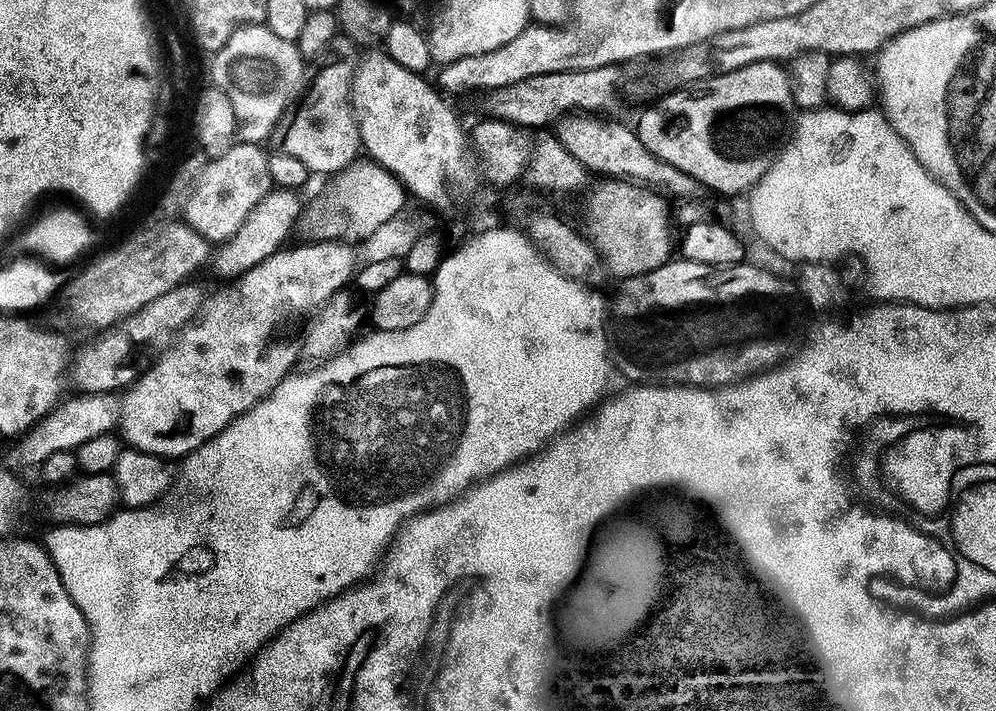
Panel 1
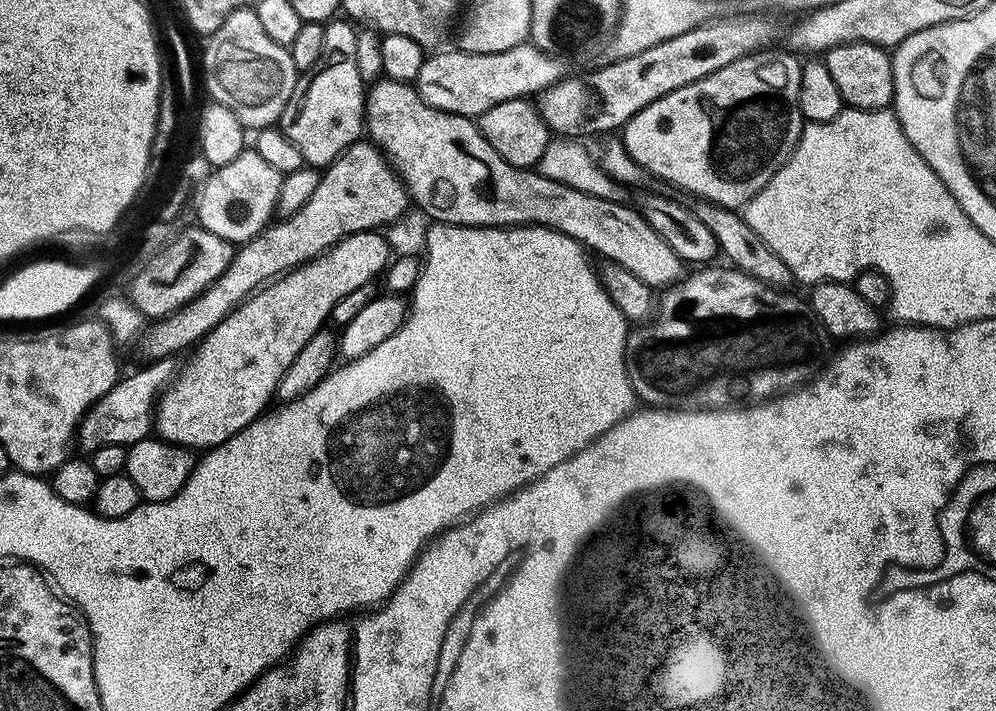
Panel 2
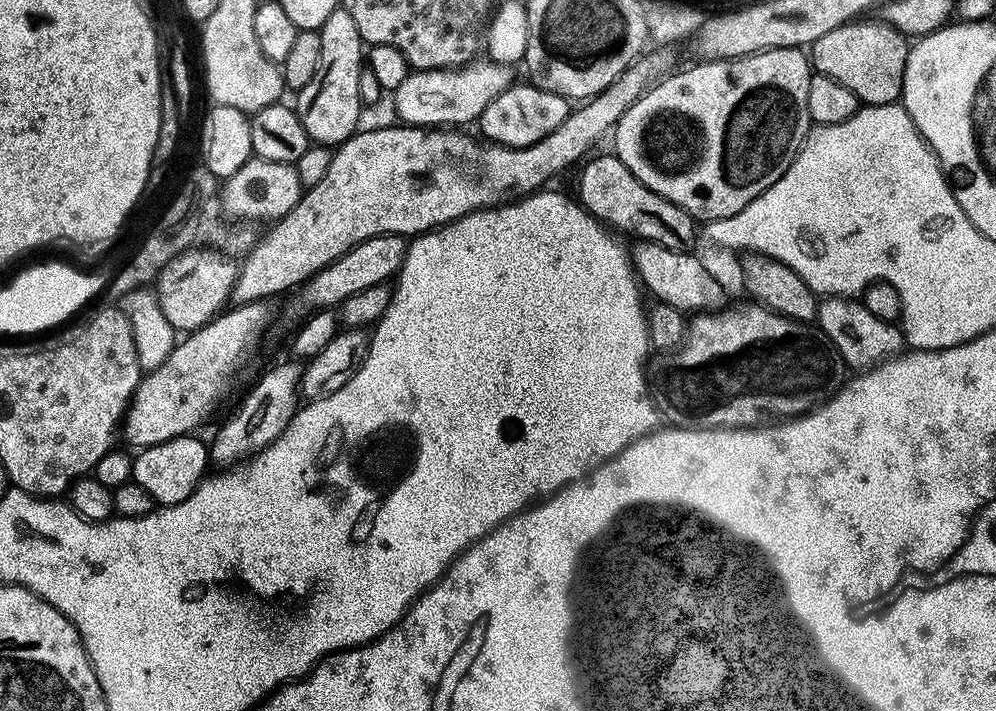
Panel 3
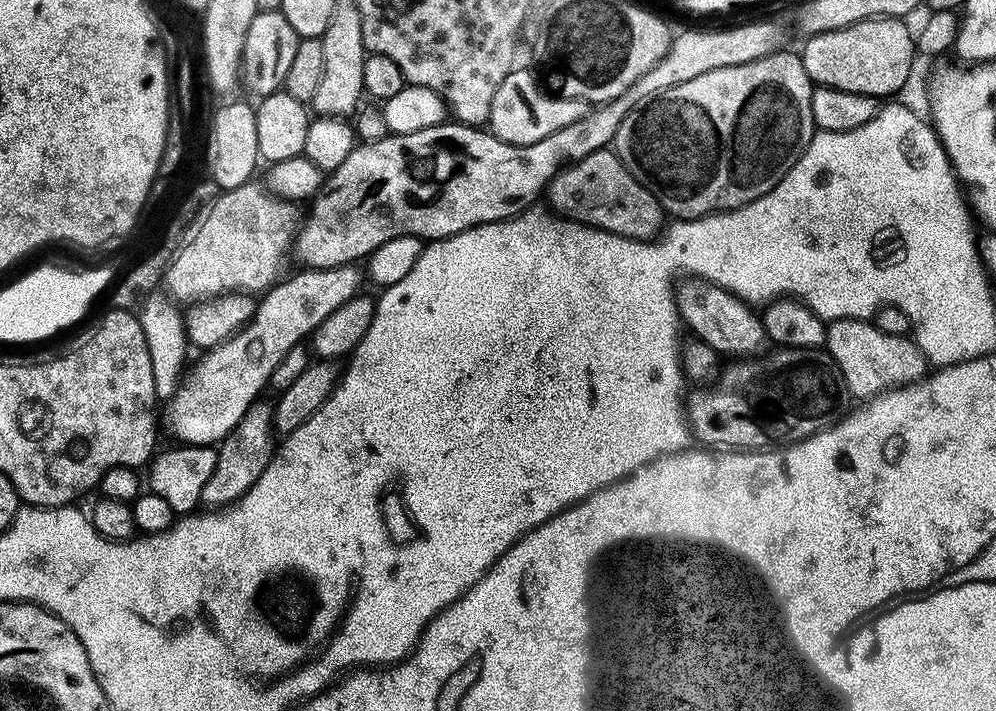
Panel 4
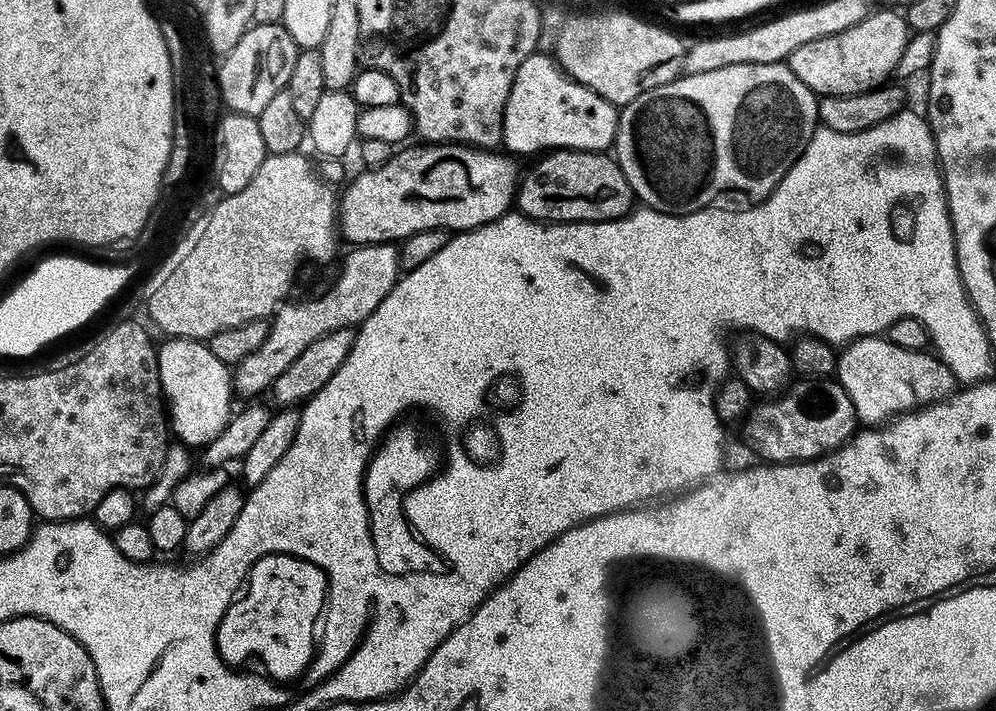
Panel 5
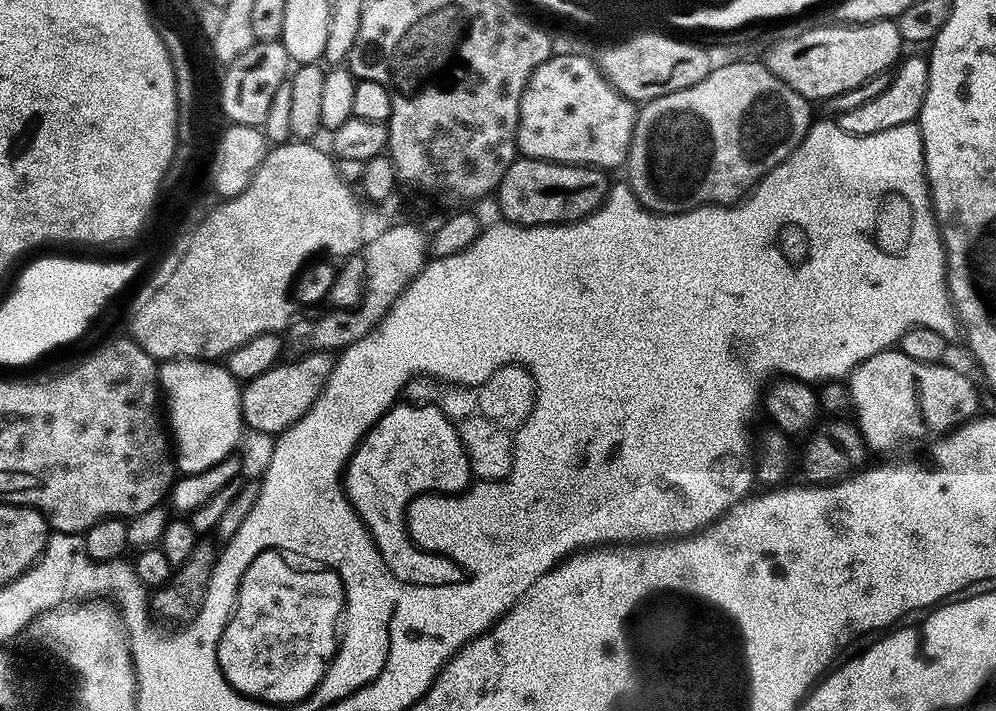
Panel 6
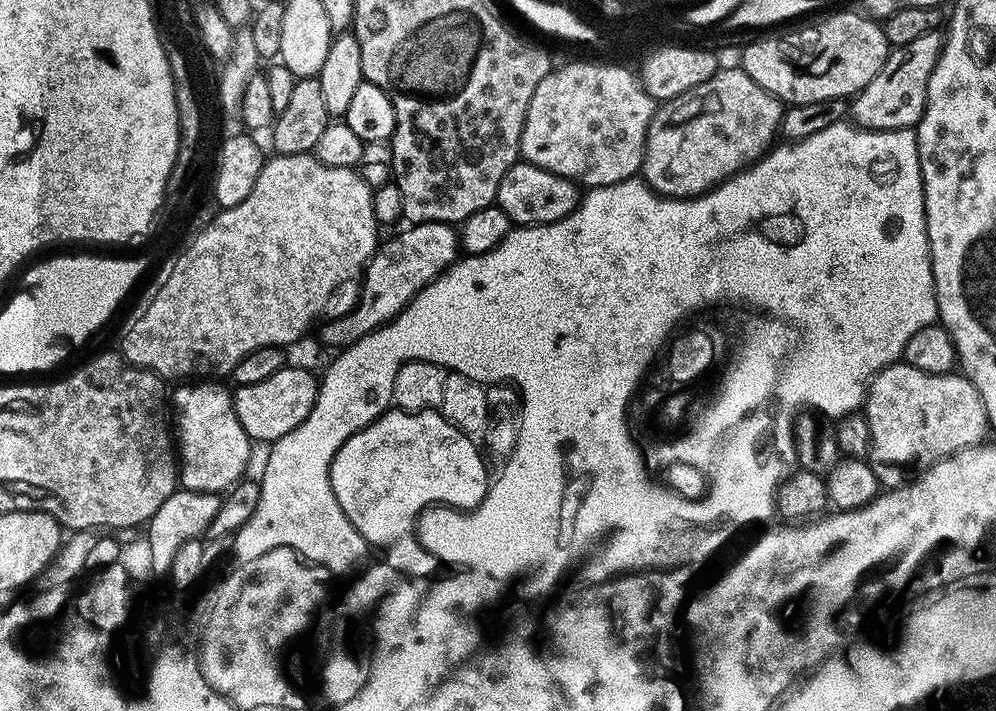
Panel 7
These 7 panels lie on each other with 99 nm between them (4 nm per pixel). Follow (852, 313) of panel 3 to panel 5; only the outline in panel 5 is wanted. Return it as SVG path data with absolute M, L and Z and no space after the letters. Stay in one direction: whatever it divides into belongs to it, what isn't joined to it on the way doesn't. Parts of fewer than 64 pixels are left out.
M883 335L863 336L843 345L836 357L834 376L846 390L846 394L850 394L857 421L864 426L879 426L903 413L915 412L916 409L935 404L938 400L947 400L958 384L956 375L941 362L939 356L928 350L904 349Z

